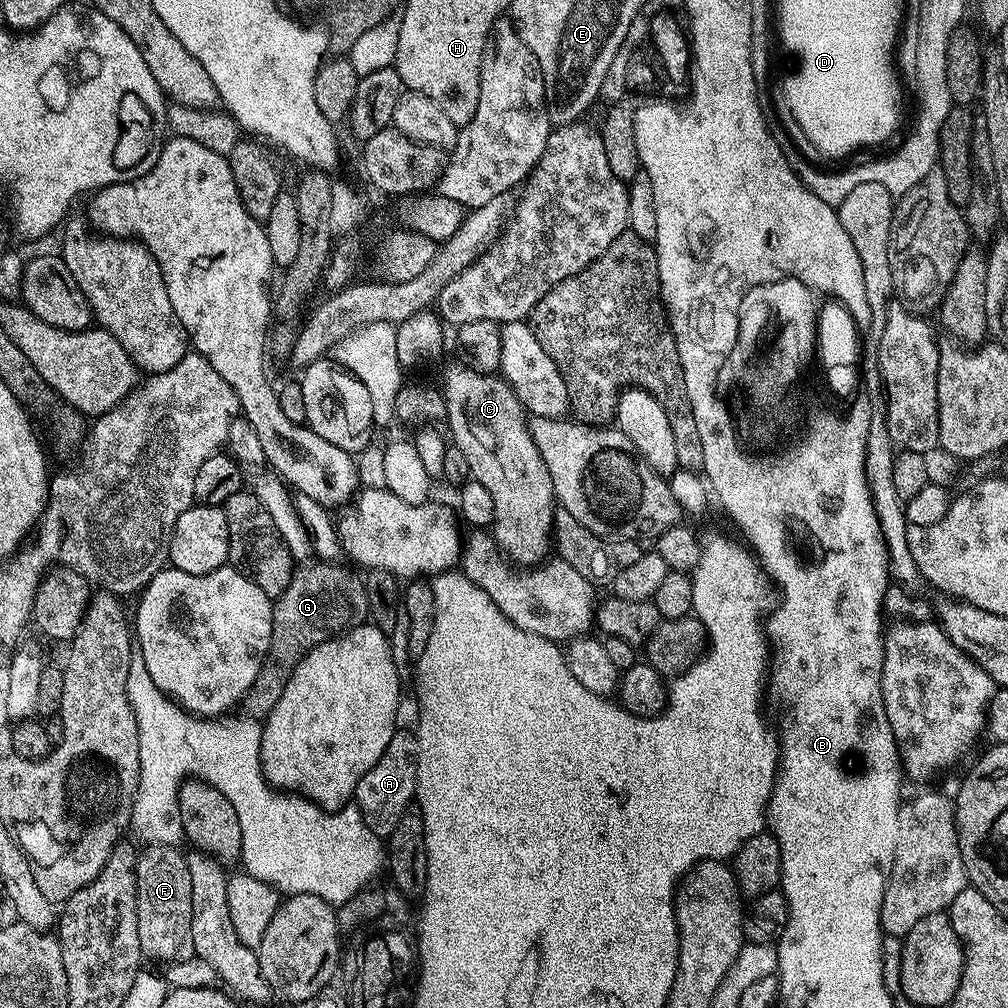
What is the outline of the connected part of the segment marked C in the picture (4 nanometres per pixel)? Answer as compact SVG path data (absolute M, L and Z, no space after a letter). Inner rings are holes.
M459 363L450 365L444 372L442 391L446 425L452 431L451 443L458 450L462 450L466 462L470 462L471 479L486 486L486 494L490 494L490 499L494 501L490 535L513 565L535 566L545 563L554 544L552 523L556 517L558 501L550 470L546 470L546 462L542 462L542 454L538 454L538 446L534 446L534 438L528 429L529 417L524 411L524 403L499 375L479 372L468 367L467 363Z

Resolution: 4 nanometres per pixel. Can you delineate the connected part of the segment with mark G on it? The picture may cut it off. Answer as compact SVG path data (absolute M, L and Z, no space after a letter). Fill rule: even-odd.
M308 562L297 567L290 578L290 586L282 595L275 597L272 605L272 637L268 647L268 657L264 659L258 678L254 678L254 686L238 708L247 719L265 721L270 710L278 706L278 698L282 698L282 690L286 690L286 682L290 682L290 674L302 662L302 658L315 644L321 644L332 637L341 635L350 628L369 619L368 599L364 589L364 581L358 575L347 572L340 562Z

